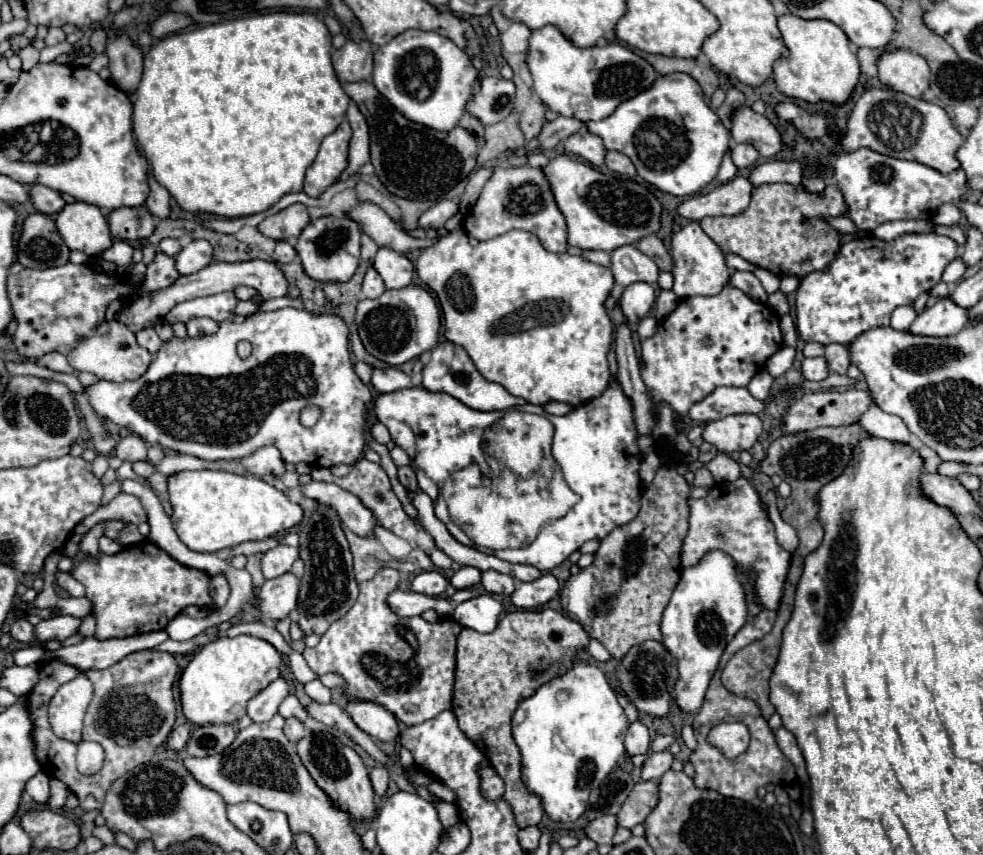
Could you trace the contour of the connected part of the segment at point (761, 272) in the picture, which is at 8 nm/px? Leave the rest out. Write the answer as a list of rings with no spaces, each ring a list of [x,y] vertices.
[[[755,269],[755,275],[757,275],[757,279],[761,281],[761,285],[765,287],[765,291],[767,293],[775,293],[775,291],[779,291],[779,277],[777,275],[773,275],[771,271],[767,271],[767,269]]]

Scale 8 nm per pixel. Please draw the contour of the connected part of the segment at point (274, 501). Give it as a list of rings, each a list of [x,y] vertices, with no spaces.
[[[211,469],[179,471],[171,475],[169,503],[173,507],[171,523],[175,533],[191,551],[197,553],[213,553],[245,541],[261,541],[281,535],[295,527],[303,517],[303,509],[267,481],[253,475],[235,475]]]

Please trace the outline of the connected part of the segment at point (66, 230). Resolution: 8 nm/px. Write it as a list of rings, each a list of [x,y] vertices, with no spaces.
[[[81,201],[63,207],[57,217],[57,231],[71,251],[81,251],[89,257],[99,257],[113,243],[111,229],[101,211]]]

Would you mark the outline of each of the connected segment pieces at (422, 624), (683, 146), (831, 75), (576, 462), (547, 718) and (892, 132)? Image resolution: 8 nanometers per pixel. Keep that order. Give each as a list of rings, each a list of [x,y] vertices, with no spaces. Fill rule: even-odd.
[[[385,567],[375,579],[359,583],[359,599],[355,605],[337,619],[323,635],[317,647],[305,647],[303,657],[307,665],[317,673],[339,673],[345,679],[345,691],[349,699],[371,701],[391,711],[405,725],[419,725],[445,709],[451,709],[453,697],[453,673],[455,673],[455,639],[461,633],[461,625],[453,619],[441,619],[429,623],[423,617],[399,617],[385,603],[387,593],[395,591],[399,583],[399,571]]]
[[[671,73],[659,77],[655,85],[651,85],[651,89],[639,93],[629,101],[623,101],[609,117],[601,121],[589,121],[587,129],[603,139],[605,149],[615,149],[631,157],[637,175],[643,177],[647,183],[655,185],[665,193],[679,197],[687,197],[703,191],[717,177],[721,159],[731,145],[729,129],[721,123],[715,111],[703,101],[703,93],[697,81],[685,73]]]
[[[779,15],[777,25],[787,47],[787,55],[773,65],[773,79],[777,89],[793,99],[807,103],[845,103],[859,81],[859,61],[849,47],[847,35],[831,21],[805,21],[797,15]]]
[[[617,379],[609,381],[605,393],[567,415],[547,415],[555,425],[553,457],[559,463],[567,485],[581,495],[581,499],[561,519],[549,521],[539,529],[537,539],[523,549],[491,551],[509,563],[533,565],[549,571],[577,551],[585,541],[603,539],[615,527],[635,519],[641,505],[641,479],[639,479],[639,449],[637,429],[633,421],[631,399],[623,393]]]
[[[577,661],[571,671],[519,703],[513,737],[521,749],[521,775],[529,793],[541,797],[545,813],[557,823],[581,819],[589,793],[625,755],[623,737],[629,721],[605,675],[591,663]]]
[[[883,87],[883,89],[867,89],[861,93],[847,119],[845,135],[839,141],[839,151],[833,151],[833,155],[851,153],[861,147],[867,147],[881,155],[919,161],[923,165],[939,169],[941,173],[951,173],[959,169],[955,153],[961,145],[963,137],[953,127],[945,109],[927,103],[923,99],[915,99],[905,93]]]

